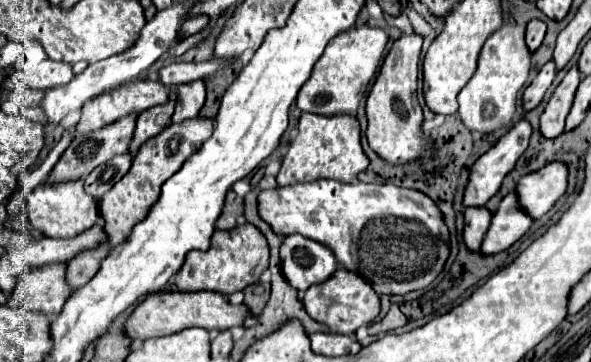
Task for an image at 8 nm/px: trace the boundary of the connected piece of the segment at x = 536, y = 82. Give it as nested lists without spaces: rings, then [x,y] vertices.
[[[552,62],[544,64],[544,68],[538,72],[538,76],[532,80],[532,84],[530,84],[530,86],[524,90],[524,94],[522,94],[522,108],[524,108],[524,112],[536,108],[536,106],[542,102],[542,98],[544,98],[546,90],[550,88],[554,76],[556,76],[554,64],[552,64]]]

